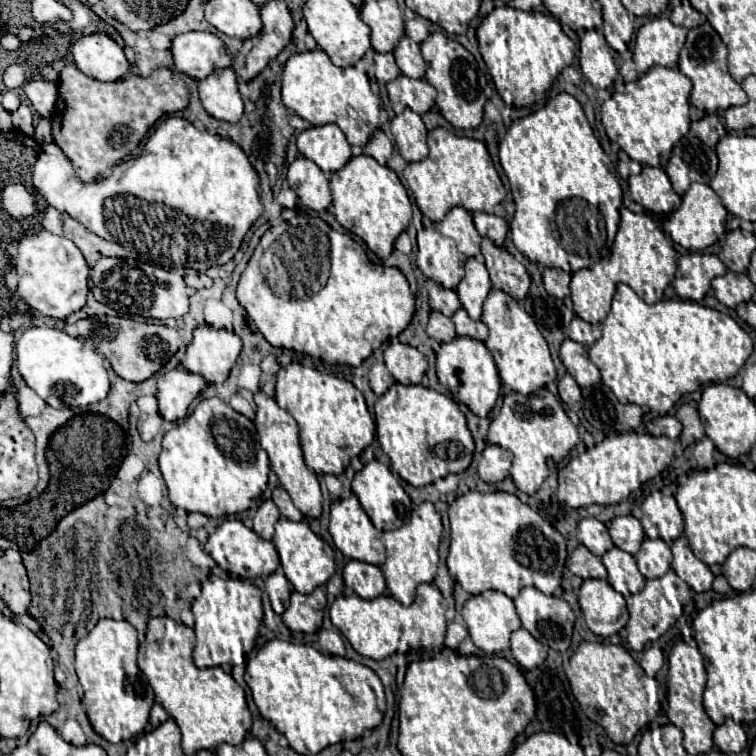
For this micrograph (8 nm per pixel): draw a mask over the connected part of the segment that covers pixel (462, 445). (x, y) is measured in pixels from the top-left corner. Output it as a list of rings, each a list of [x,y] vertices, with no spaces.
[[[394,383],[374,405],[376,415],[376,435],[382,451],[390,457],[392,469],[410,485],[422,487],[448,473],[462,473],[472,461],[474,455],[474,439],[466,425],[466,417],[460,411],[458,403],[434,389],[422,385],[400,385]]]

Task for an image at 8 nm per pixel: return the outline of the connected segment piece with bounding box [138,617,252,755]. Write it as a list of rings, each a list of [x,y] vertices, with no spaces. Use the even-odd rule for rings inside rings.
[[[152,617],[146,639],[139,645],[138,667],[156,693],[156,701],[174,717],[182,731],[182,749],[194,755],[200,749],[216,749],[220,743],[238,745],[252,725],[244,689],[220,667],[198,669],[192,661],[194,629],[170,617]]]

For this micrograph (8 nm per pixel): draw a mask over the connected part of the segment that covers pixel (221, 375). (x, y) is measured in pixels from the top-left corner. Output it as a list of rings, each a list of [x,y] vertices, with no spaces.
[[[202,325],[194,329],[194,339],[186,349],[184,365],[190,373],[202,375],[208,383],[222,383],[240,351],[242,339],[234,331]]]

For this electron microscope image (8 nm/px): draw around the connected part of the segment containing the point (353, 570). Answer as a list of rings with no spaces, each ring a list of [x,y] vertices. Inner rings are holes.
[[[362,561],[346,563],[344,583],[364,599],[374,599],[386,591],[386,583],[384,583],[384,575],[382,575],[380,567],[362,563]]]

